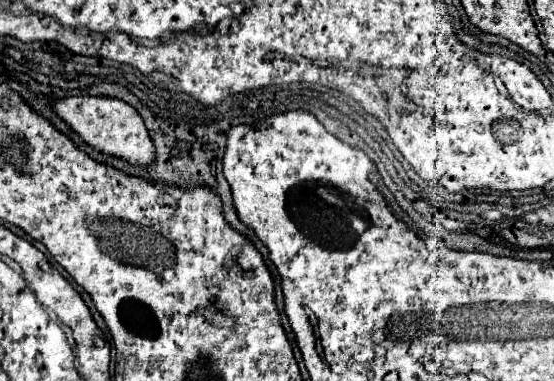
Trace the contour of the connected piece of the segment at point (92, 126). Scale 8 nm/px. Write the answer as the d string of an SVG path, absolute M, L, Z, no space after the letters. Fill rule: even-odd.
M67 97L55 103L57 115L67 121L85 143L101 153L111 153L131 163L151 163L155 157L155 147L147 133L141 115L129 103L113 97Z

